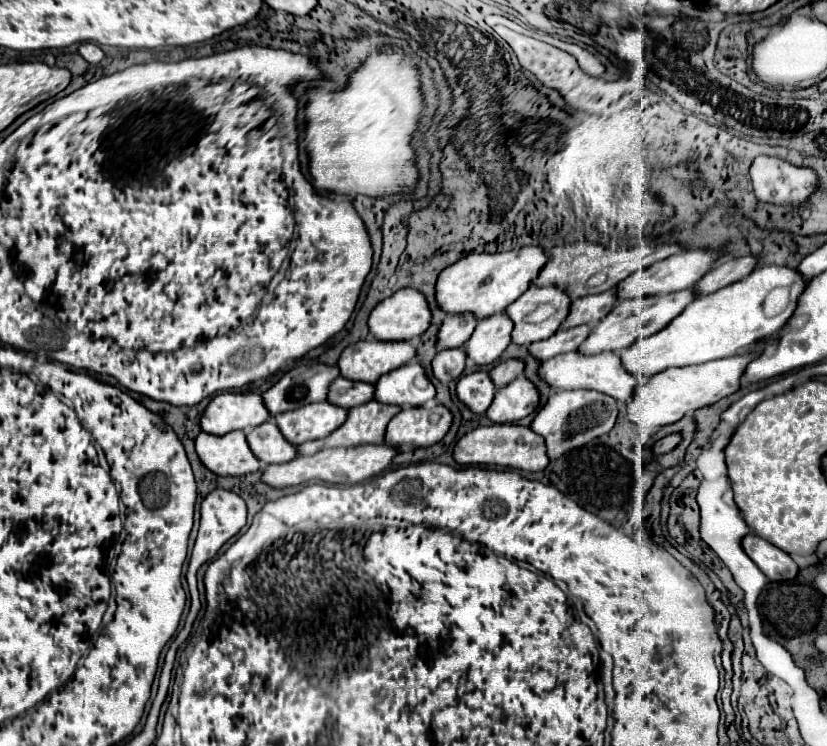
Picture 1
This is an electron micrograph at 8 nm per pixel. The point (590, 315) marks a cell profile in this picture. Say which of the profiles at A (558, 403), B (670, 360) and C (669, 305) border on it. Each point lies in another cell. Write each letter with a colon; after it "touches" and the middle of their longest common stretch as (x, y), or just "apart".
A: apart
B: apart
C: touches (606, 314)

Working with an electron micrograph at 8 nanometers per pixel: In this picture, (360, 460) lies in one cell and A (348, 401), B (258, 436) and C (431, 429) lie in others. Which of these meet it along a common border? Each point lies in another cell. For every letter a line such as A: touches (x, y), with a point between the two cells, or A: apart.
A: apart
B: touches (281, 463)
C: touches (391, 446)

